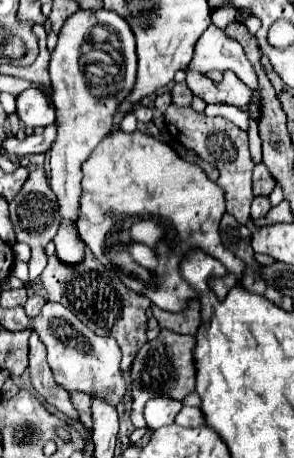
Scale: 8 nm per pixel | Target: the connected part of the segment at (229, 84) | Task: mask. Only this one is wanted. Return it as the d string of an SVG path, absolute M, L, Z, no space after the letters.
M187 69L187 85L193 91L193 95L199 95L205 103L229 103L235 107L245 107L249 105L251 99L251 89L235 77L235 73L225 71L223 81L215 83L203 73Z

